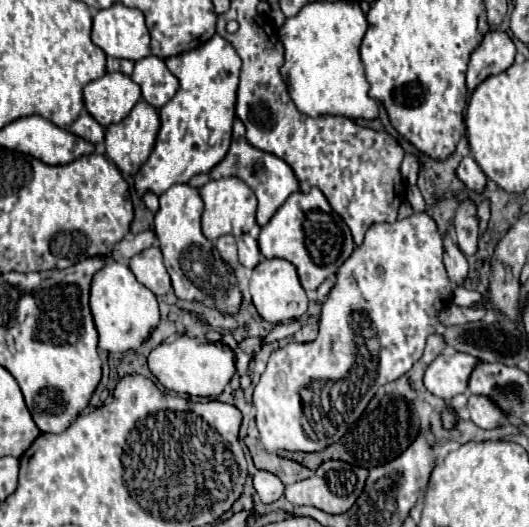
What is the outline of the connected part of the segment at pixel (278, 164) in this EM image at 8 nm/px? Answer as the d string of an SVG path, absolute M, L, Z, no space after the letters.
M235 120L233 124L233 140L231 140L231 146L229 146L229 152L225 154L225 160L221 160L221 164L213 166L209 176L213 180L217 178L239 178L243 180L257 196L259 200L259 206L257 206L257 224L259 226L265 226L271 216L279 210L279 206L283 206L283 202L299 190L299 182L291 170L289 164L285 164L285 160L269 154L269 152L263 152L259 148L253 148L247 138L245 138L245 126L241 124L241 120Z

